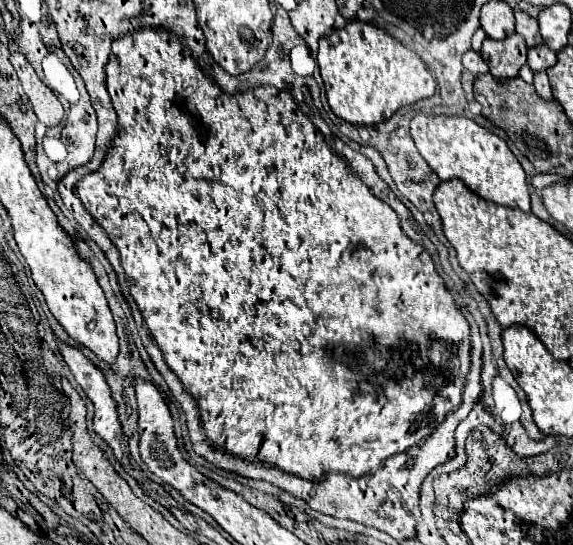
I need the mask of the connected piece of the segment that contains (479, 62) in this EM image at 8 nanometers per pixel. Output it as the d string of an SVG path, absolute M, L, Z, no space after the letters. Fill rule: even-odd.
M473 50L465 52L465 56L463 56L463 66L465 66L473 76L481 76L481 74L487 74L487 72L489 72L489 68L487 68L485 60L481 58L481 54L477 54L477 52L473 52Z

